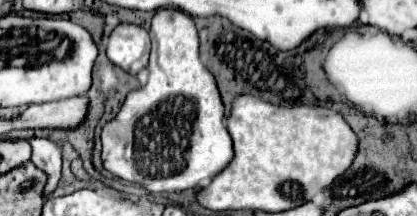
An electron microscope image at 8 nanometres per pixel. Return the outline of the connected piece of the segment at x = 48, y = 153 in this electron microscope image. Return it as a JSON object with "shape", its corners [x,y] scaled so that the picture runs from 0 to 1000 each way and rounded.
{"shape":[[[74,639],[70,667],[79,685],[79,759],[113,806],[113,852],[103,870],[103,926],[113,926],[113,917],[122,917],[122,898],[141,861],[146,676],[122,648],[98,648],[98,639]]]}

